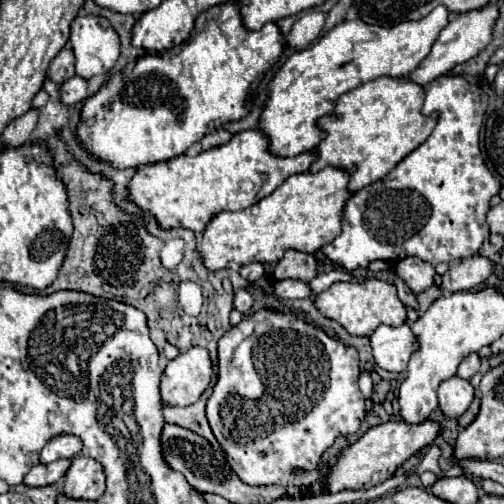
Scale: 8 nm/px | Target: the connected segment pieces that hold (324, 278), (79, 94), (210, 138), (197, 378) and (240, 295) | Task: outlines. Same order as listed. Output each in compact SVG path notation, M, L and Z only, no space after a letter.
M337 269L332 270L328 273L318 274L310 283L309 287L312 290L313 295L318 295L323 291L327 290L332 284L336 282L354 282L362 283L365 281L364 277L356 277L347 271Z
M78 75L68 79L62 89L60 89L60 95L62 95L62 103L66 105L74 105L74 103L80 103L88 97L88 81L86 79L80 79Z
M214 131L214 133L210 133L210 135L206 135L204 139L202 139L202 145L204 145L204 149L212 149L212 147L218 147L218 145L224 145L224 143L228 143L228 139L232 137L232 133L228 133L228 131Z
M190 347L166 365L160 383L160 397L164 405L186 407L198 401L210 381L212 361L208 349Z
M238 289L238 291L234 293L234 307L236 307L240 313L248 315L250 309L252 309L252 303L254 303L254 299L252 299L252 295L248 293L248 289Z

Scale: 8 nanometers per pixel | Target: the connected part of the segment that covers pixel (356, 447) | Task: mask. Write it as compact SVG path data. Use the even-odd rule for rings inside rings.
M394 419L382 425L376 425L368 429L354 445L346 447L342 451L342 457L338 463L330 469L330 477L324 483L324 489L330 493L338 493L344 489L370 489L394 475L394 471L410 459L416 451L422 447L434 443L434 439L440 435L440 423L426 419L424 423L404 423L404 419Z

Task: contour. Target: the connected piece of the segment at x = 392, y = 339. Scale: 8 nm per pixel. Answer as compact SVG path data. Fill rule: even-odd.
M408 323L400 327L380 325L372 333L370 341L376 363L386 371L396 371L396 373L406 371L408 359L418 349L418 339Z

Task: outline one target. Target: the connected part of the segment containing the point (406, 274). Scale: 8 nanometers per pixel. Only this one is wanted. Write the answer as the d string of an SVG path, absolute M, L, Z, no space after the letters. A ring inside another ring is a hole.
M404 257L396 265L396 273L400 279L406 281L406 285L418 295L424 289L428 289L434 283L434 267L430 263L424 263L422 259L416 257Z

